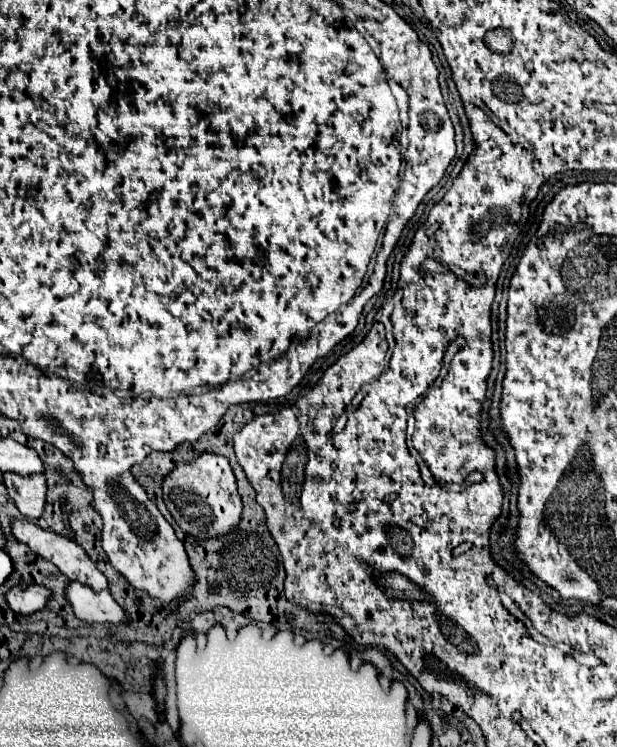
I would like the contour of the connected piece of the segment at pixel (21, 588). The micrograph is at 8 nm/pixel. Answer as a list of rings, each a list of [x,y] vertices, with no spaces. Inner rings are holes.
[[[16,585],[14,589],[8,591],[6,599],[8,605],[18,613],[18,615],[30,615],[34,611],[42,611],[48,607],[52,593],[42,587],[42,585]]]

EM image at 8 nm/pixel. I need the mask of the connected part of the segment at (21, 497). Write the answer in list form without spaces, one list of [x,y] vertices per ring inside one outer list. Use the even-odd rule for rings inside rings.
[[[4,473],[4,485],[14,499],[18,511],[26,519],[40,519],[46,509],[46,479],[42,475],[20,477],[16,473]]]

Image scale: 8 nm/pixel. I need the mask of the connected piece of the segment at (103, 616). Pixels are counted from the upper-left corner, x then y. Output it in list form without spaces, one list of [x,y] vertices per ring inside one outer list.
[[[70,583],[66,595],[76,617],[86,623],[130,623],[128,613],[114,601],[108,589],[94,593],[90,587],[82,583]]]

